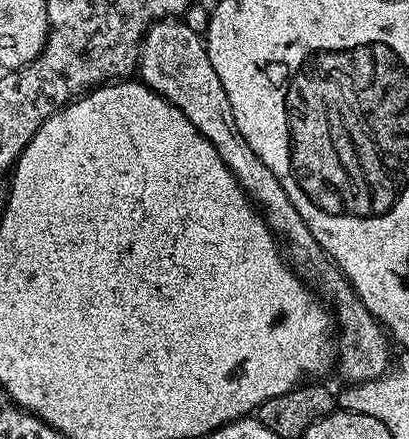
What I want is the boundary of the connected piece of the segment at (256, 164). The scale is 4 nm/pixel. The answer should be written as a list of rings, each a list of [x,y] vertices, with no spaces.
[[[184,20],[153,22],[150,29],[144,33],[144,41],[140,44],[139,81],[143,82],[145,86],[149,86],[155,94],[162,96],[170,104],[174,104],[174,108],[178,108],[182,112],[182,116],[186,116],[186,120],[190,120],[190,124],[194,124],[198,128],[198,132],[202,132],[202,136],[206,136],[206,140],[210,140],[210,144],[214,144],[214,148],[226,164],[226,168],[230,168],[230,172],[238,180],[238,184],[248,193],[248,197],[264,215],[273,234],[286,247],[287,257],[296,273],[309,283],[314,284],[317,291],[323,292],[325,290],[332,297],[330,306],[334,311],[335,321],[338,323],[338,345],[334,350],[334,362],[335,366],[337,362],[337,372],[345,378],[343,381],[351,384],[381,378],[390,369],[390,362],[388,363],[389,335],[382,329],[381,323],[376,317],[368,311],[366,304],[362,304],[362,300],[354,293],[348,279],[344,277],[344,273],[324,253],[318,240],[314,240],[310,228],[304,223],[302,216],[298,216],[298,208],[294,208],[294,204],[290,204],[290,196],[286,196],[286,188],[282,188],[282,184],[278,184],[278,176],[274,176],[274,172],[270,172],[270,168],[266,168],[266,164],[262,164],[262,160],[258,160],[258,156],[254,156],[254,148],[250,148],[250,144],[246,144],[246,136],[242,136],[242,132],[238,132],[238,124],[234,124],[234,112],[230,109],[230,96],[226,96],[226,88],[222,88],[222,80],[218,80],[218,72],[214,72],[214,64],[210,64],[208,47],[201,31],[199,34],[194,27],[187,26],[186,23],[180,21]]]

